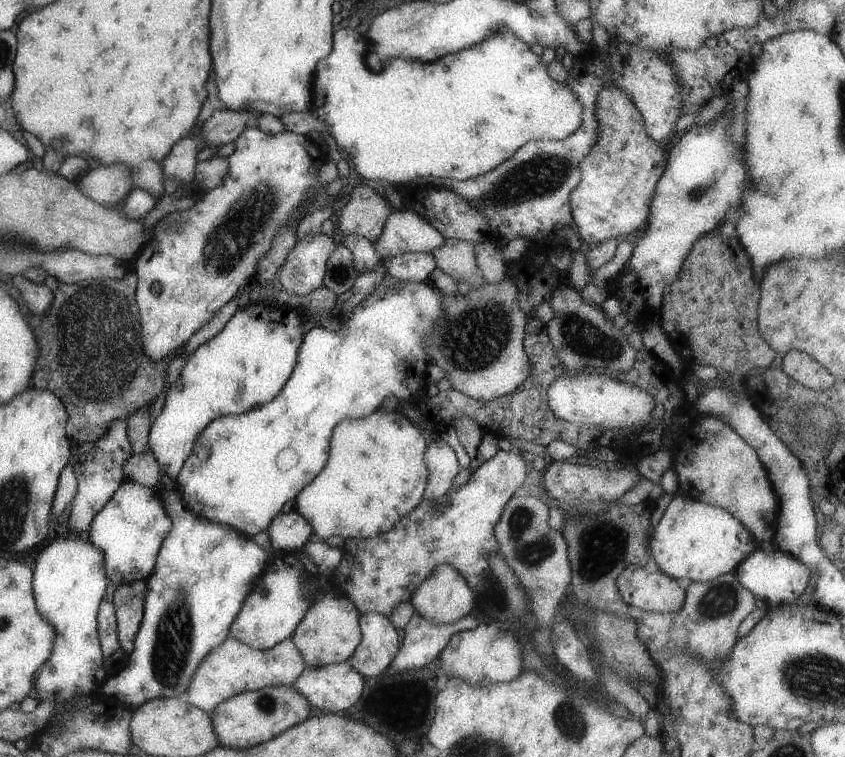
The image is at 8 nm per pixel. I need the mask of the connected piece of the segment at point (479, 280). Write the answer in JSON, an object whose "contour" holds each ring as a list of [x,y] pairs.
{"contour":[[[444,239],[430,252],[437,268],[448,274],[456,282],[456,278],[467,281],[471,287],[478,287],[485,281],[475,266],[473,244],[459,239]]]}

